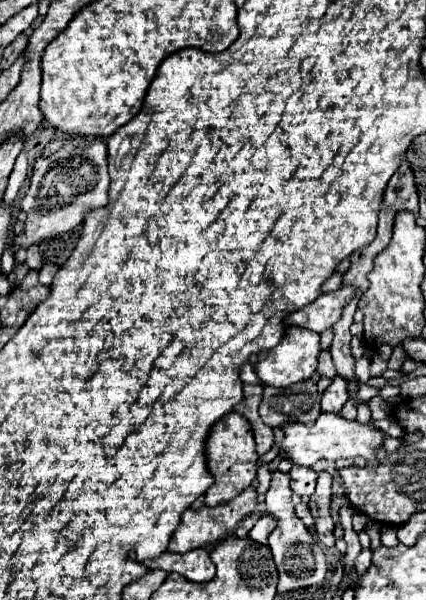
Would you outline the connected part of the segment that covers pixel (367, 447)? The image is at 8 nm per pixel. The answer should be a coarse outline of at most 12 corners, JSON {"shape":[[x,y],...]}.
{"shape":[[335,414],[289,424],[279,452],[295,466],[375,460],[385,432]]}

